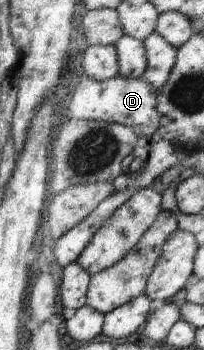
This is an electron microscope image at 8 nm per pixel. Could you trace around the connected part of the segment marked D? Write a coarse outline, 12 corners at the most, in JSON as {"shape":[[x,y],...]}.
{"shape":[[84,74],[68,112],[156,134],[157,92],[141,78]]}

